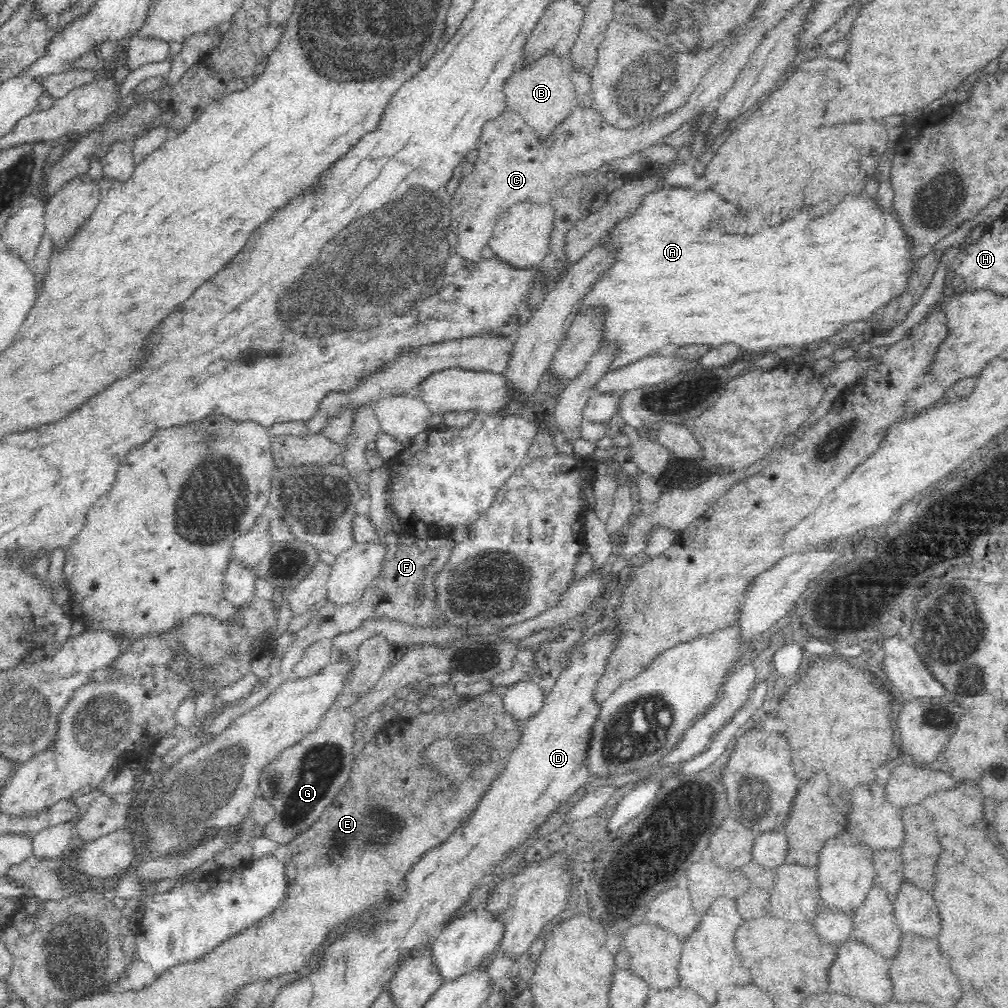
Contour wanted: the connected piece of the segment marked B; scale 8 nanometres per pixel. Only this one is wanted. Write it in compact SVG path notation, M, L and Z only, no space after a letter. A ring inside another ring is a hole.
M548 54L540 60L525 66L520 64L517 70L508 78L508 86L504 88L508 108L516 111L524 120L534 128L536 134L548 135L554 133L557 127L565 122L570 112L577 106L575 86L571 81L569 72L565 70L564 57Z

